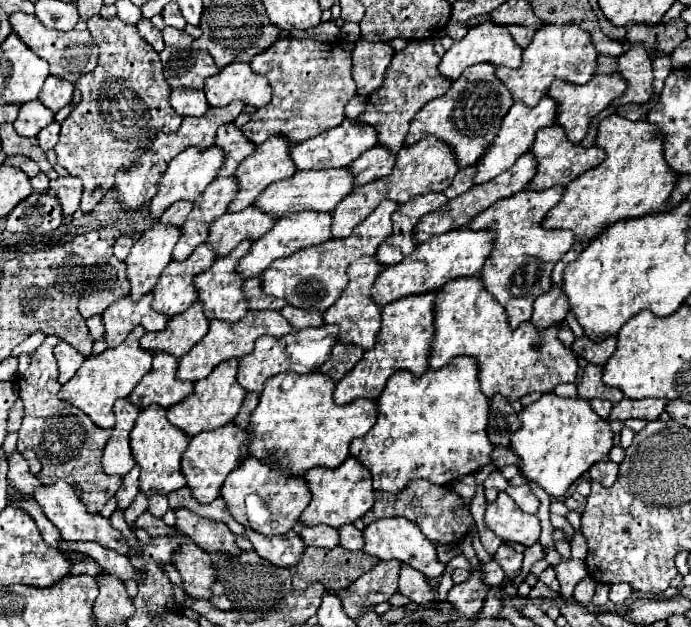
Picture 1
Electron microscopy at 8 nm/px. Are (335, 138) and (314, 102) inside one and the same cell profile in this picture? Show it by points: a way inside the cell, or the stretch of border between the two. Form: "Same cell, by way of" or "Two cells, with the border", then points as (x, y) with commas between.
Two cells, with the border (291, 145), (303, 143), (316, 135), (321, 135), (324, 131), (339, 127), (345, 118)

